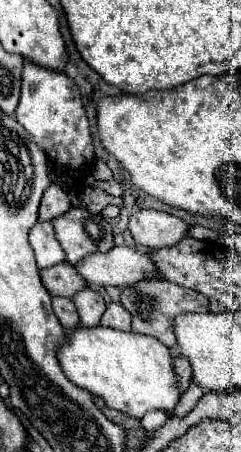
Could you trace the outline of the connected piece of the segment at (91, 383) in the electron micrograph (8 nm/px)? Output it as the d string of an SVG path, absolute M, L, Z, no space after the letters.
M99 325L99 327L79 327L67 339L69 341L63 347L59 347L59 363L61 363L63 373L75 385L87 389L91 395L101 397L107 403L107 407L127 413L135 419L141 419L147 411L171 413L175 409L175 405L179 403L181 389L179 389L179 381L177 381L177 375L173 369L171 351L163 343L159 343L155 337L115 331L111 327Z

